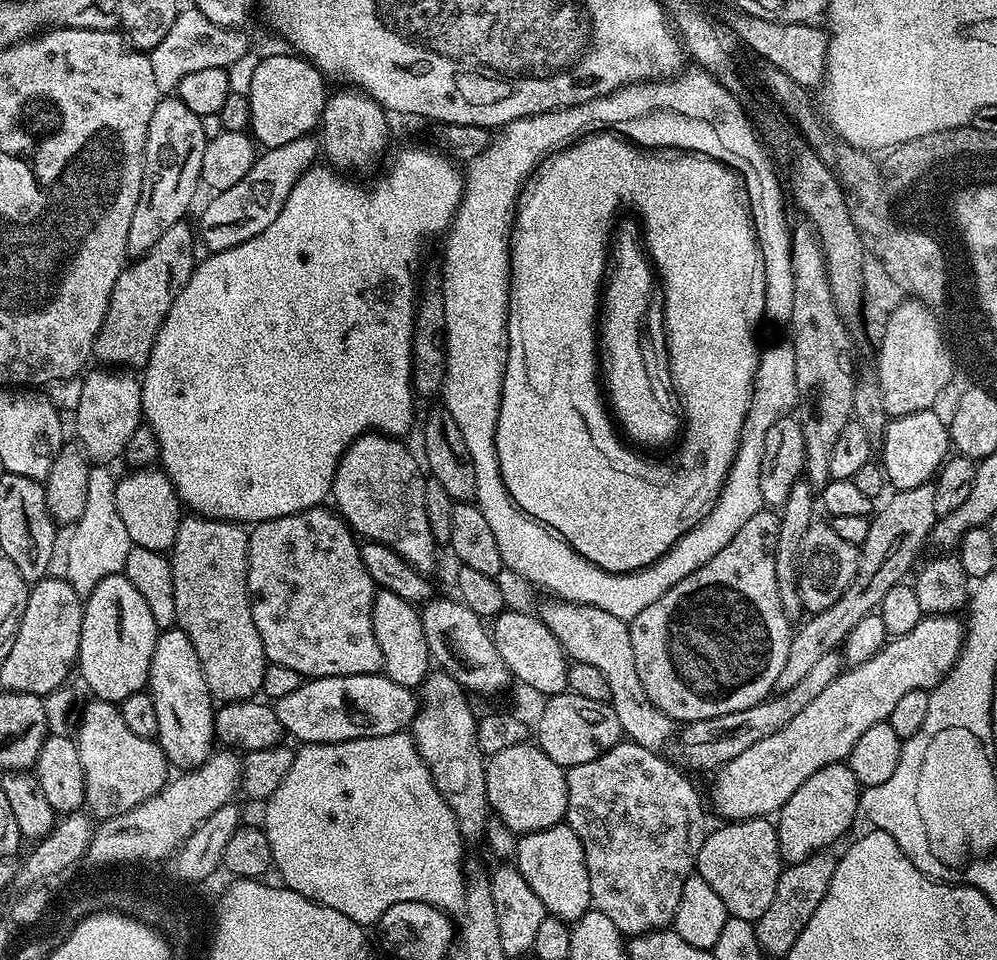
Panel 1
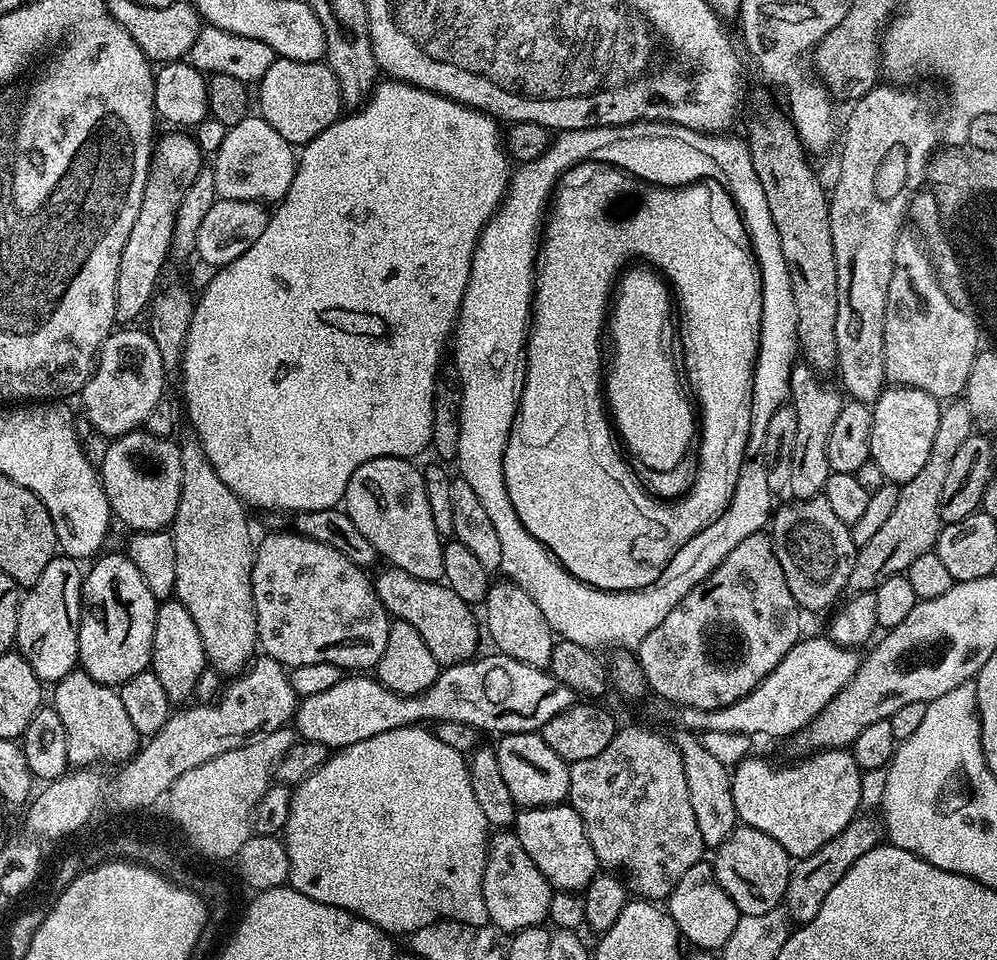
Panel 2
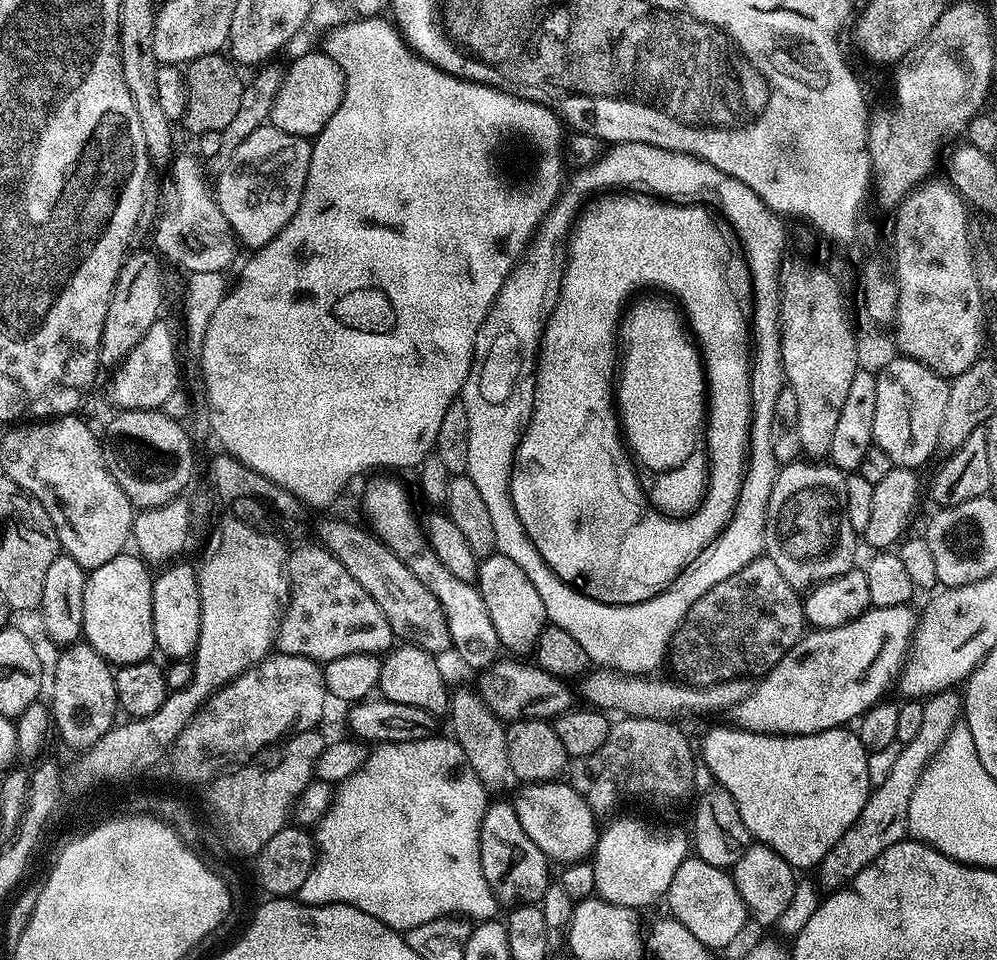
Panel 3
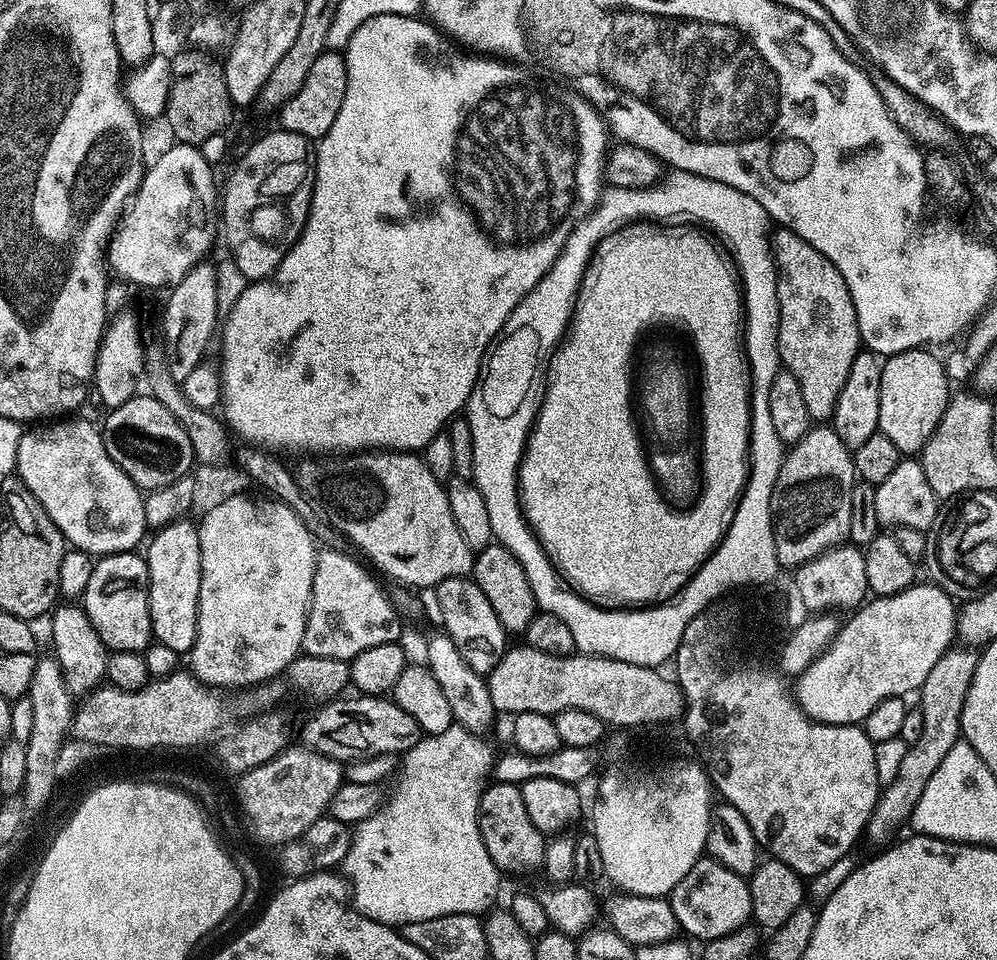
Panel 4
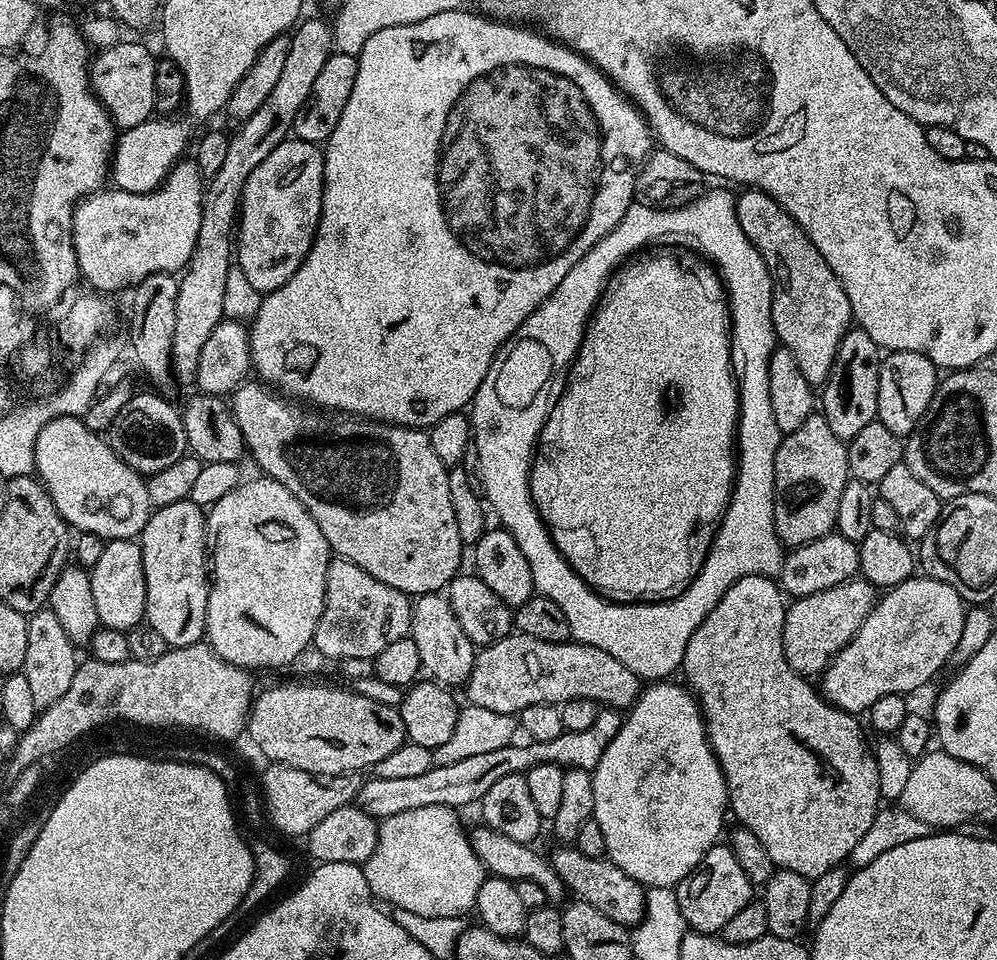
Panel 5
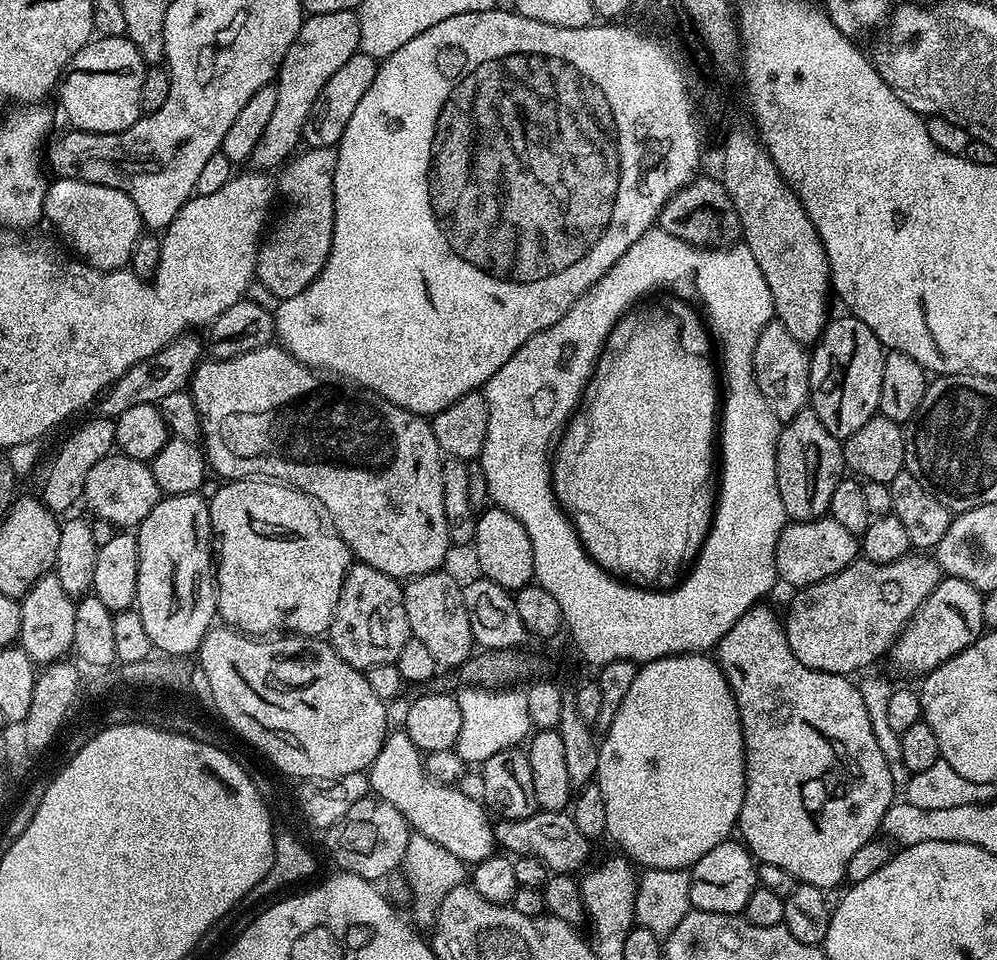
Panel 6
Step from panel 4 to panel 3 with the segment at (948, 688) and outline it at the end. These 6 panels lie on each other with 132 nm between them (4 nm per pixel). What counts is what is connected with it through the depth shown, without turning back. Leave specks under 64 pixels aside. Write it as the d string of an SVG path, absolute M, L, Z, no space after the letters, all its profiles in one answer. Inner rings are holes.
M956 690L937 692L935 696L929 696L923 701L922 726L918 730L918 735L914 737L914 742L903 745L899 749L900 753L893 758L892 765L889 766L888 773L884 776L884 781L881 784L879 781L873 787L872 793L868 795L868 801L862 814L858 814L858 818L850 826L850 830L846 830L846 834L842 834L842 838L838 838L838 842L834 842L834 846L830 846L826 858L822 858L822 862L815 869L814 876L817 876L815 879L821 889L835 890L851 885L852 879L863 868L870 866L874 862L874 858L878 858L890 846L894 846L909 835L908 815L914 786L925 765L940 749L953 724L957 723L961 710L962 696Z

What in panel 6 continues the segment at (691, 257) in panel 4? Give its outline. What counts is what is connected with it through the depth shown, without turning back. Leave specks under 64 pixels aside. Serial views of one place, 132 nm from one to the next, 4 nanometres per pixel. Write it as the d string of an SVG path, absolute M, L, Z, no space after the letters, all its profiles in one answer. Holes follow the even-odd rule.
M652 304L649 308L645 306L637 307L635 310L625 312L624 317L612 328L612 333L608 335L608 341L604 343L604 348L600 351L600 356L596 359L596 368L592 372L592 377L588 380L588 385L584 387L584 394L580 398L580 403L571 420L568 421L558 443L554 448L552 458L552 492L556 496L561 508L564 509L568 518L576 529L584 548L595 564L603 568L605 572L610 572L613 576L633 585L633 586L655 586L660 590L667 590L681 579L682 574L687 573L692 567L695 558L700 553L700 547L703 546L704 540L708 537L708 530L712 526L712 513L714 511L714 441L718 436L718 368L708 357L708 348L710 352L710 332L702 319L701 313L696 312L688 304Z

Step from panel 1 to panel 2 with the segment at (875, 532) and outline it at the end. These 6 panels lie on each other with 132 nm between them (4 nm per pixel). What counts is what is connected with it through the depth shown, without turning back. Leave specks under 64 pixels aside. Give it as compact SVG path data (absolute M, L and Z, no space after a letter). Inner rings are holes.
M945 403L940 409L938 431L934 434L934 446L930 446L930 458L926 458L926 466L922 466L922 470L918 470L910 482L899 485L898 503L890 518L886 518L886 523L878 529L874 538L870 538L870 542L866 542L866 546L856 549L854 566L848 579L848 588L853 593L875 592L886 578L907 573L914 558L922 558L922 554L935 549L942 527L938 498L946 482L946 473L950 470L950 462L954 462L954 454L962 450L962 445L972 435L974 425L967 403Z

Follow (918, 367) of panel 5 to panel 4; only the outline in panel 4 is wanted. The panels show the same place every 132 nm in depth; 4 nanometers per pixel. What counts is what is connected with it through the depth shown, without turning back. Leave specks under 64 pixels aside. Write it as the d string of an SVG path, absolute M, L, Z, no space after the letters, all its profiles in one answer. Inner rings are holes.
M927 347L911 348L887 357L882 370L882 402L878 410L879 432L902 454L919 454L934 434L950 399L945 361Z

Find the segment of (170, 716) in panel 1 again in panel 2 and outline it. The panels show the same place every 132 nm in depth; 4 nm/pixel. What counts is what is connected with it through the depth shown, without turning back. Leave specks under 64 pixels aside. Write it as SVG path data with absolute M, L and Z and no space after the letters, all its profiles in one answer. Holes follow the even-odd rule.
M175 598L163 601L156 609L150 670L158 674L158 682L162 682L169 700L179 702L187 696L191 697L196 691L196 685L201 683L201 676L207 664L202 634L198 634L198 626L194 626L190 610L186 610L186 606L182 606L182 602Z

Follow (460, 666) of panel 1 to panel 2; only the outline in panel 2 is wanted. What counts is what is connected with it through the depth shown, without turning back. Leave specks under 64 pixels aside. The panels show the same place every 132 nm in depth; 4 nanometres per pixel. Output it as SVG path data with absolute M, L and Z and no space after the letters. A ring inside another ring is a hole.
M384 566L380 573L375 573L374 583L389 617L410 622L410 626L422 634L422 642L430 646L430 654L434 654L440 665L463 664L477 655L480 636L482 640L477 613L475 616L473 605L462 602L462 598L458 598L447 583L414 578L414 574L406 574L406 570L391 566Z

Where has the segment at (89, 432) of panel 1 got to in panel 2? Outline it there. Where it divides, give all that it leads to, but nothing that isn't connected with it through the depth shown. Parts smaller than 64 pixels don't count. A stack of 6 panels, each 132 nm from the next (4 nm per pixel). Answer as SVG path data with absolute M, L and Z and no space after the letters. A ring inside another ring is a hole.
M140 326L117 327L105 338L104 345L98 349L92 376L86 382L82 393L82 399L84 399L82 412L88 416L93 429L107 438L124 436L128 432L137 431L146 422L146 418L150 418L154 406L158 406L158 402L166 396L164 392L166 373L162 354L158 354L158 346L154 342L151 331L144 329L143 332L136 327Z

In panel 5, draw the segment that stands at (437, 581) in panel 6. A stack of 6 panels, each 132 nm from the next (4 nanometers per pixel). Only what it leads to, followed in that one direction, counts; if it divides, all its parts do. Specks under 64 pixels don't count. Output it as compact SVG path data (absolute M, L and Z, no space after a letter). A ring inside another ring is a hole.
M431 592L415 597L410 635L414 646L418 646L421 669L437 684L464 686L468 683L478 648L466 638L462 626L458 626L458 618L454 618L454 610L450 610L447 595Z

